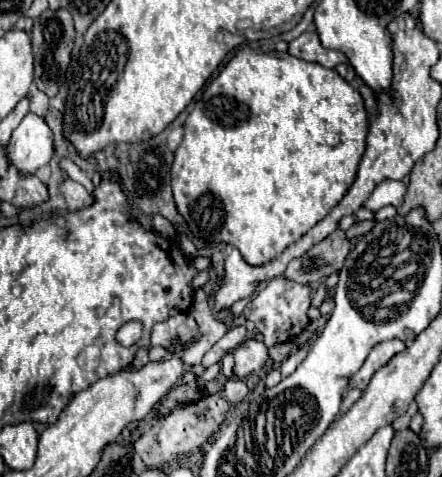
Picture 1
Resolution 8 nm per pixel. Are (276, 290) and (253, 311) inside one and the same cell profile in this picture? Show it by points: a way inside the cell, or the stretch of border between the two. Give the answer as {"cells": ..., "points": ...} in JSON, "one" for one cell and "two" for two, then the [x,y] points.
{"cells":"one","points":[[264,303]]}

